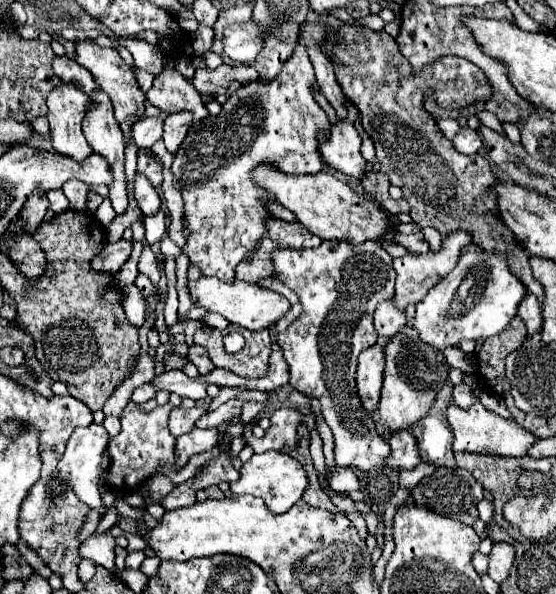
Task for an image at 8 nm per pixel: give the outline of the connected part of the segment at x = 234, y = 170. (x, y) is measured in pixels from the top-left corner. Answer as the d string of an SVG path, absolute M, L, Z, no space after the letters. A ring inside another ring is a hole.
M305 20L299 30L299 42L283 64L277 78L267 82L249 82L235 90L223 104L217 116L207 116L191 126L183 146L173 156L171 174L179 186L183 196L183 212L187 220L187 242L181 252L189 258L189 264L201 270L201 276L217 276L223 282L235 282L235 268L255 254L259 248L259 240L267 234L265 220L273 214L269 212L269 204L275 204L275 196L261 190L251 182L251 170L259 166L259 162L271 162L271 166L279 166L283 174L315 174L323 170L323 158L319 154L321 136L329 134L329 118L325 110L315 100L315 90L319 90L313 64L309 60L309 48L327 48L329 46L329 26L315 20Z

